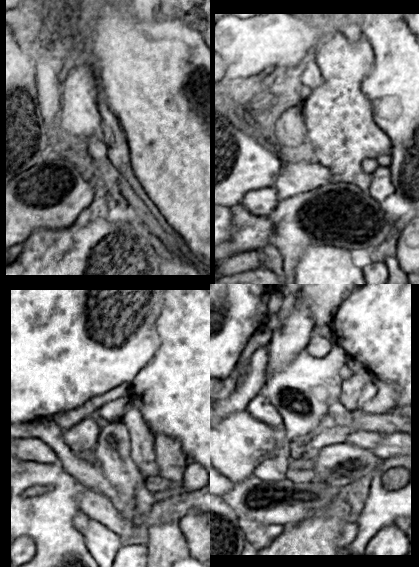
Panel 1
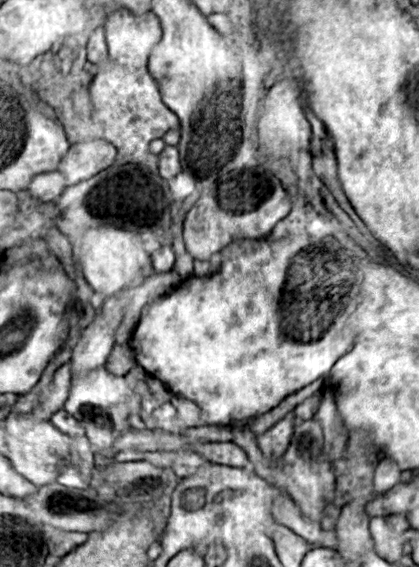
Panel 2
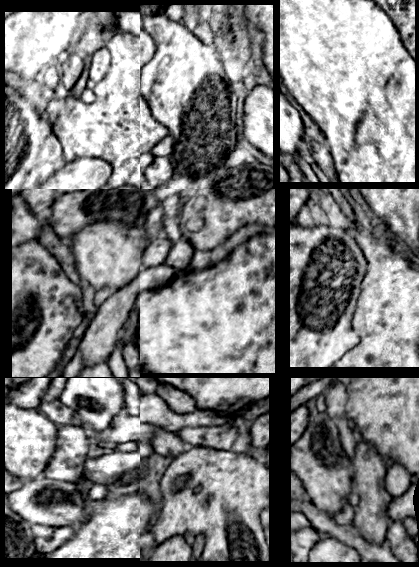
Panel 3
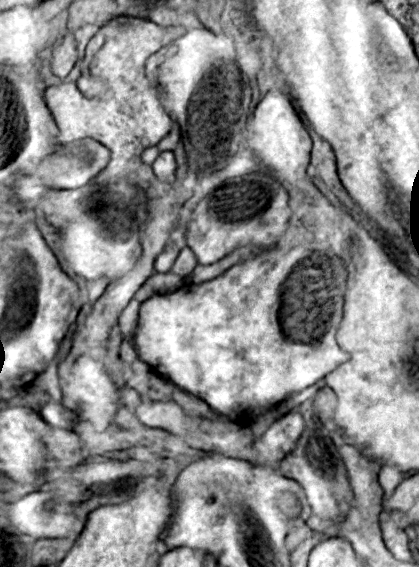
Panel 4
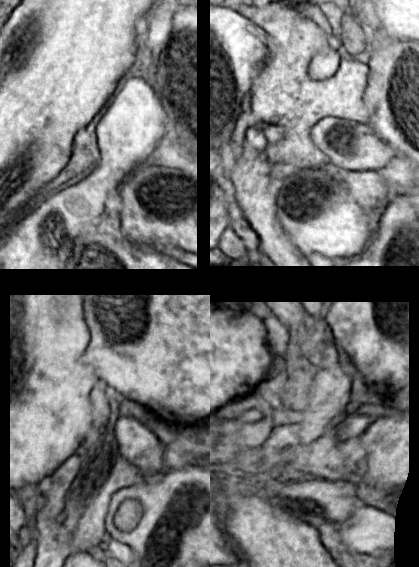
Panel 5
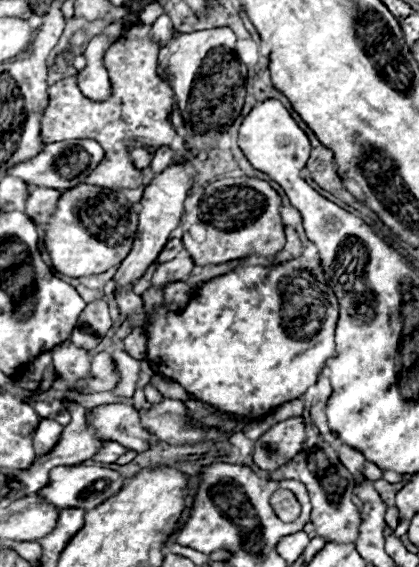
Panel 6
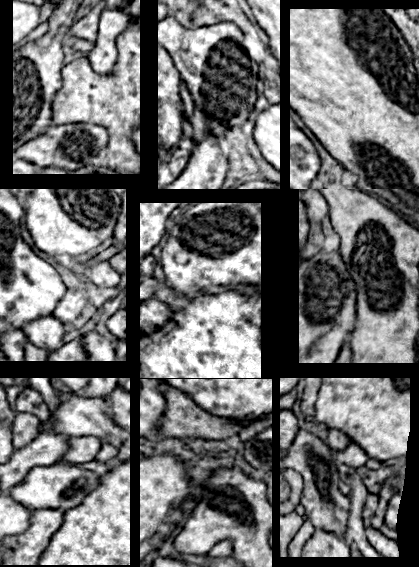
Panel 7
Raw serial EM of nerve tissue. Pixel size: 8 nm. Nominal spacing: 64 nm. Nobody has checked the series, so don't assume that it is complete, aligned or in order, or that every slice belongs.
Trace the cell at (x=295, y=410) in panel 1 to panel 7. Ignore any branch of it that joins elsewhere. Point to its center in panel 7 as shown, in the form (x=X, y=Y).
(x=46, y=332)

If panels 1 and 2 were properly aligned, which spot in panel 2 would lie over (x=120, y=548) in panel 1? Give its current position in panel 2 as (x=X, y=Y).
(x=307, y=552)

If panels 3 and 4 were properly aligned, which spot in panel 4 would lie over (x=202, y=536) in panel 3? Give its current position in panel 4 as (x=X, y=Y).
(x=217, y=547)

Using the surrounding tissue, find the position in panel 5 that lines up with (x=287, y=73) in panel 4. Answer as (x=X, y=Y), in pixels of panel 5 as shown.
(x=120, y=54)

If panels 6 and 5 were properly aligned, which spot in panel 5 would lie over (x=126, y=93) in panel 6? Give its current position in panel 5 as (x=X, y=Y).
(x=294, y=72)

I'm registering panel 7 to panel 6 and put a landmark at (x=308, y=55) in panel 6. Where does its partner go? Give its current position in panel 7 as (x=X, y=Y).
(x=315, y=68)

